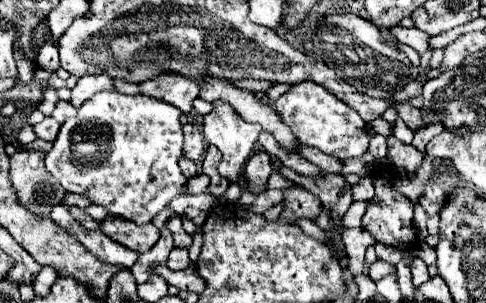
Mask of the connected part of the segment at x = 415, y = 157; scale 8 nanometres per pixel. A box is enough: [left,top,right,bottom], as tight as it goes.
[387,136,423,170]

